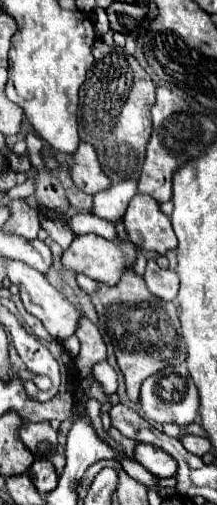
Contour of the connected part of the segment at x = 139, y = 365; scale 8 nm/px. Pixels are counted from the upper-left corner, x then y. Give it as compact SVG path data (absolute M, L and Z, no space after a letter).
M126 269L116 285L98 285L94 279L80 275L76 279L80 289L90 295L98 311L100 323L104 323L106 333L112 339L118 367L126 379L126 393L130 401L136 403L140 397L140 385L148 375L178 365L186 359L180 323L178 319L170 319L170 315L166 313L166 303L162 303L152 293L148 297L148 287L144 279L132 269Z

